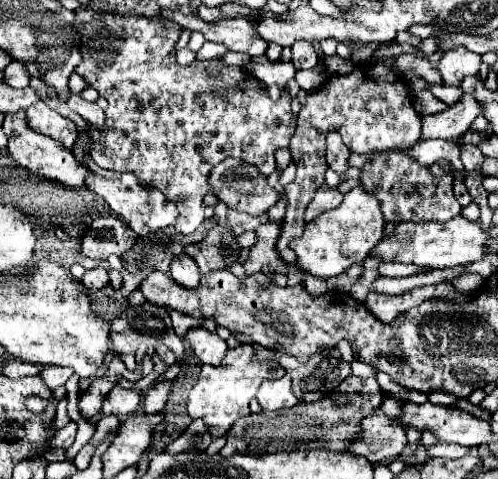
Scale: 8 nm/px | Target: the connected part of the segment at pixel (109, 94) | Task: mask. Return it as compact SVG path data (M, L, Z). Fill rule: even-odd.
M96 12L96 16L92 18L92 22L84 22L82 28L80 28L80 54L82 54L82 62L80 62L80 66L76 68L76 72L78 72L102 98L108 100L108 108L104 110L104 114L106 114L104 124L102 124L102 126L96 126L96 124L90 124L90 126L88 126L88 136L92 138L92 142L90 142L90 156L92 156L92 160L94 160L100 168L108 168L108 170L116 170L116 172L132 172L144 188L162 192L162 194L166 196L166 200L170 200L170 202L174 202L174 204L178 206L180 216L176 218L176 224L174 224L176 232L188 236L188 234L192 234L192 232L204 222L204 208L206 208L206 206L204 206L204 196L206 196L208 192L212 192L212 186L210 186L210 182L208 182L208 176L210 176L212 168L214 168L218 162L222 162L224 158L240 158L240 160L244 160L244 162L250 162L250 164L258 166L258 170L260 170L264 176L270 176L270 174L274 172L274 168L276 168L276 166L274 166L274 152L276 152L278 148L288 148L290 138L292 138L292 132L296 130L296 116L294 116L292 110L290 110L290 94L288 94L286 88L282 90L282 98L280 98L278 102L274 102L274 100L270 100L270 96L268 96L266 84L260 82L258 78L254 78L252 74L248 74L244 68L226 66L224 62L220 62L220 60L216 60L216 58L214 58L214 60L204 60L204 62L194 60L194 62L188 64L188 66L180 66L180 64L176 62L176 54L174 54L174 50L176 50L174 46L176 46L178 38L180 38L180 32L182 32L182 28L180 28L176 22L164 20L164 18L160 18L160 16L146 18L146 16L136 16L136 14ZM214 152L218 154L218 160L208 160Z

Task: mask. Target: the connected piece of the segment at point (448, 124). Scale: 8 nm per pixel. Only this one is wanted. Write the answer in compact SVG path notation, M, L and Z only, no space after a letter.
M464 94L464 98L458 104L450 106L448 110L426 116L422 126L422 136L424 140L442 138L460 144L460 138L464 136L464 132L470 128L472 120L478 114L482 114L480 104L472 98L472 94Z

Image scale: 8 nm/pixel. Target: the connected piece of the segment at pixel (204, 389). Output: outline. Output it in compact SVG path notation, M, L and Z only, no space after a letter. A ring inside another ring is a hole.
M238 346L238 348L228 350L222 360L222 366L202 366L198 382L190 390L190 396L186 402L186 414L192 420L202 418L212 438L226 436L238 418L244 418L250 414L248 404L256 396L264 380L284 376L284 370L280 368L278 362L256 364L252 360L252 352L254 352L252 346Z

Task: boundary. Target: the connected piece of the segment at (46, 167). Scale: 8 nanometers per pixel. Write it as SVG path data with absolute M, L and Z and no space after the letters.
M18 112L16 116L6 116L4 118L4 132L8 136L8 152L10 152L10 156L20 166L24 166L26 170L30 170L34 174L40 174L50 182L64 184L64 186L84 186L86 184L88 168L84 168L84 164L80 164L76 160L72 150L64 148L60 142L56 142L56 140L52 140L48 136L42 136L42 134L34 132L26 122L24 112Z

